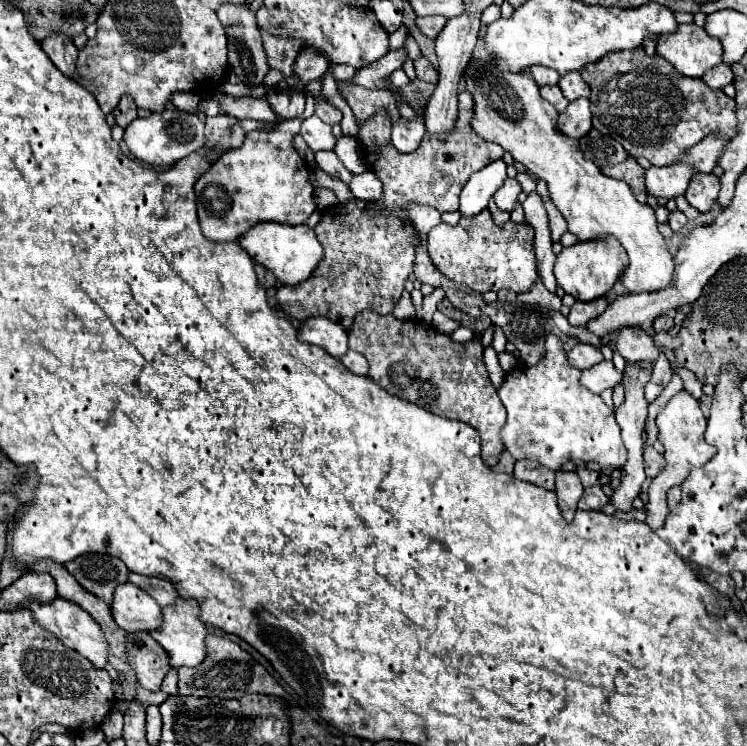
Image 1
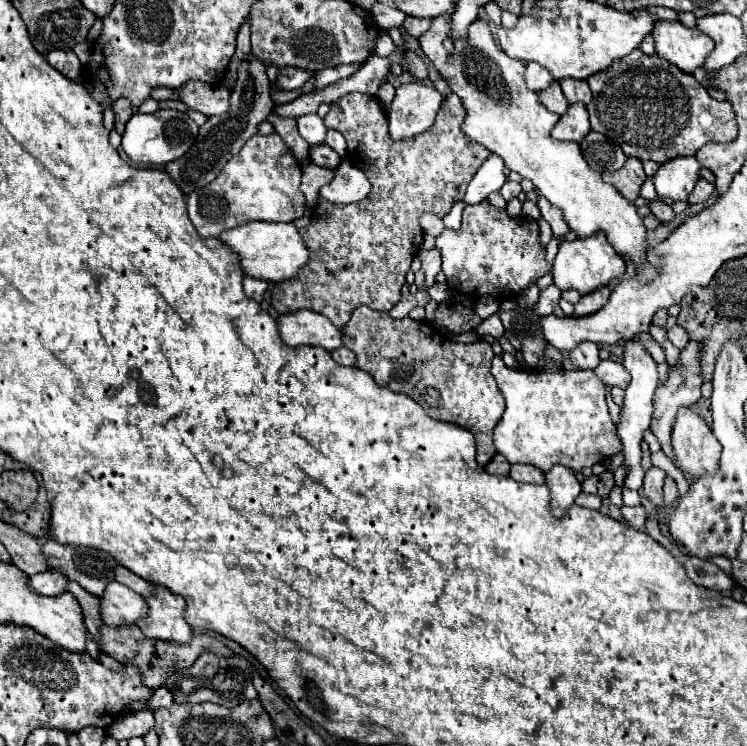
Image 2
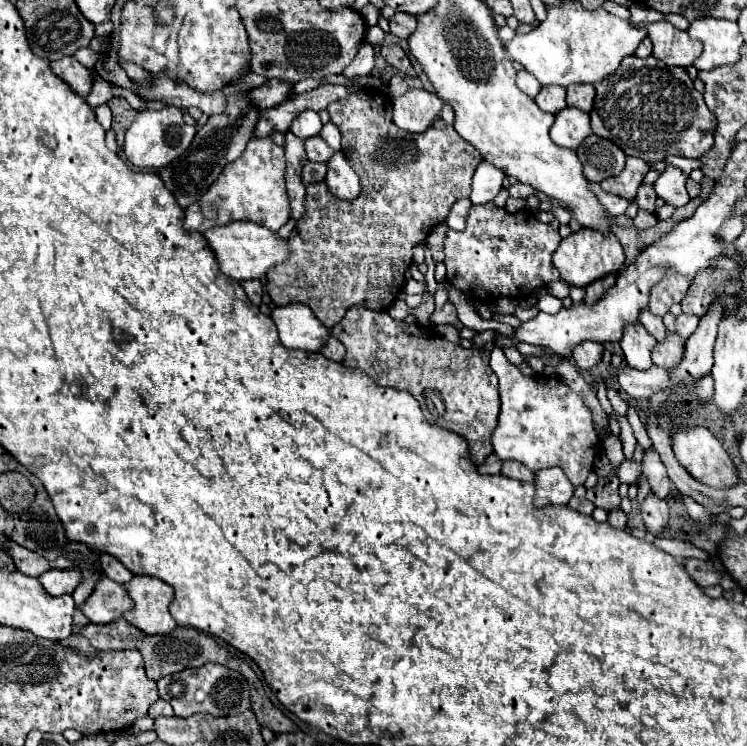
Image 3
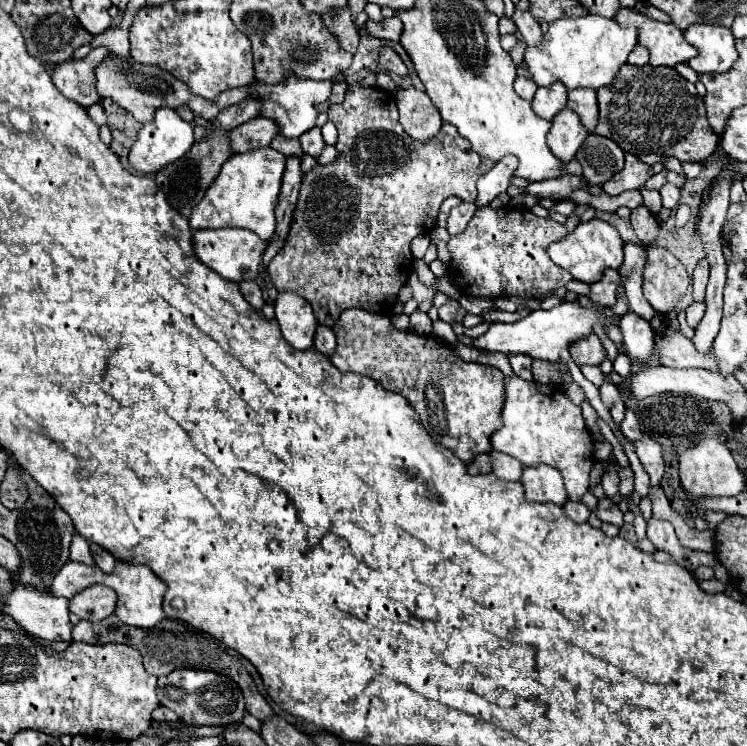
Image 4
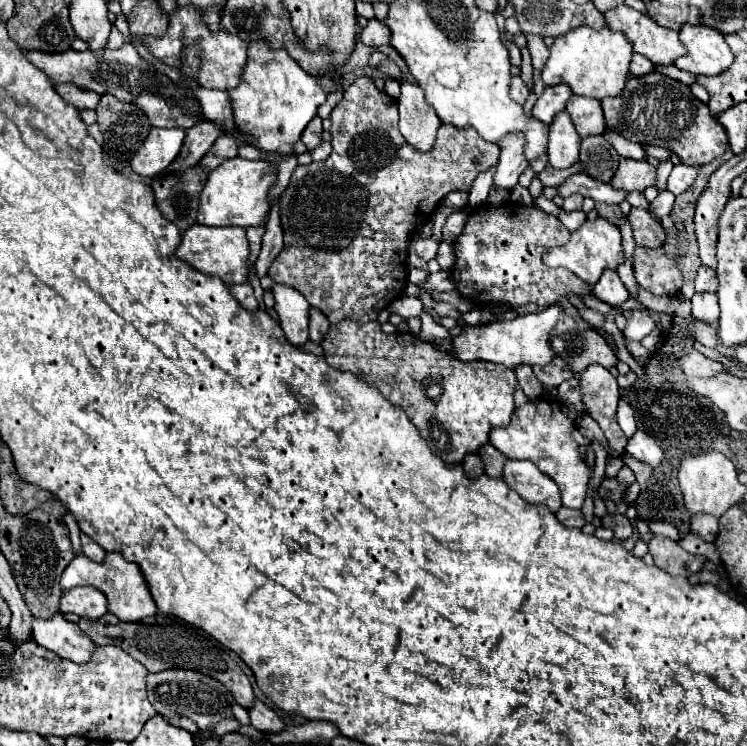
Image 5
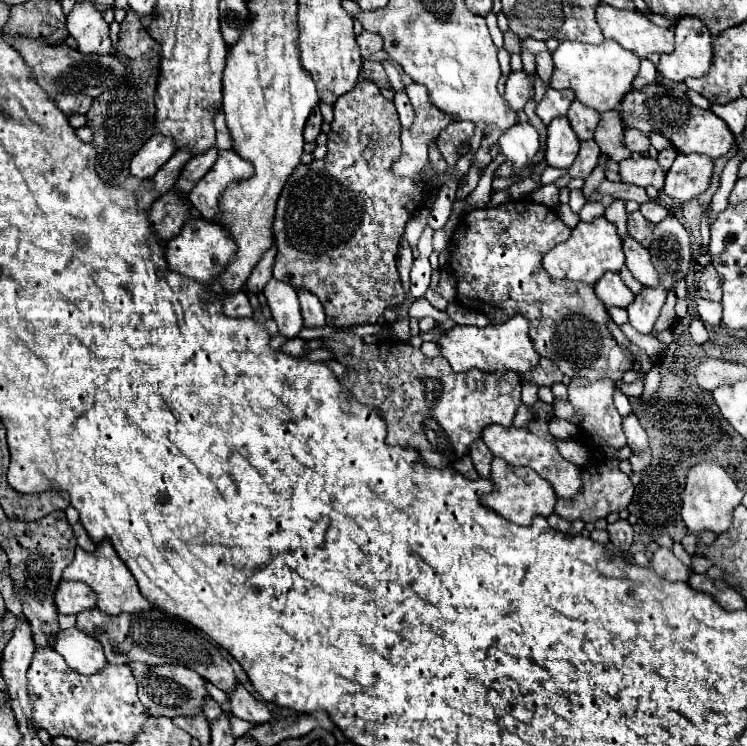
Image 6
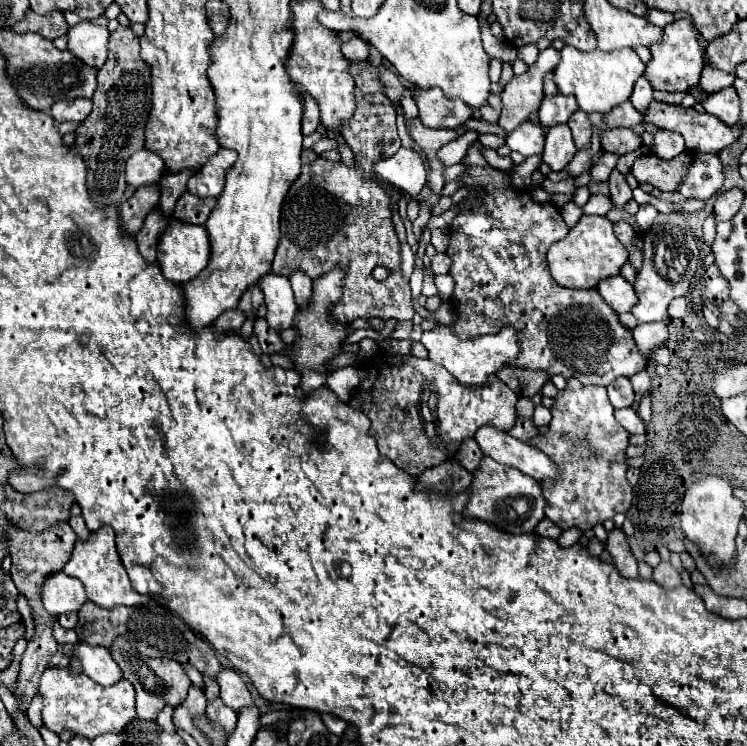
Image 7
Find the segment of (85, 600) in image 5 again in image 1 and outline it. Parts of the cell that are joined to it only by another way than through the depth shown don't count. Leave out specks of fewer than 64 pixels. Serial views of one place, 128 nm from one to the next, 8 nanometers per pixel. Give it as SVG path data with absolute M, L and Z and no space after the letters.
M134 584L116 586L112 602L112 618L126 632L150 632L160 626L162 608Z

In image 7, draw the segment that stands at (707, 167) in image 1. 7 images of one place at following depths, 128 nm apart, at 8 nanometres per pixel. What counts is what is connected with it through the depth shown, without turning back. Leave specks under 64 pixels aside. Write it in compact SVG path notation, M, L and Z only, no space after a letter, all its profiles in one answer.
M640 204L640 210L634 216L636 218L636 230L638 232L646 232L652 226L656 216L658 216L658 210L652 204Z

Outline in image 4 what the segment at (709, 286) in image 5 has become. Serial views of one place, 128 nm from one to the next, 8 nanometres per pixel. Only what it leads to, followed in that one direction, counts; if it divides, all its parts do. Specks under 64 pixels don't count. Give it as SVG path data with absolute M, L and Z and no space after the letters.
M700 260L694 270L694 300L698 300L698 302L704 300L706 284L708 284L708 262Z

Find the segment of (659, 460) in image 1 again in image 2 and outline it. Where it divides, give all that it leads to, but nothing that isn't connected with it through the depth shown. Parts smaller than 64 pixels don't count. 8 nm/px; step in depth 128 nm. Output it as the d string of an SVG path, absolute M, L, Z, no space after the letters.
M650 468L644 476L644 498L650 500L654 504L654 508L662 508L664 500L662 500L662 484L664 484L664 476L666 472L660 468Z

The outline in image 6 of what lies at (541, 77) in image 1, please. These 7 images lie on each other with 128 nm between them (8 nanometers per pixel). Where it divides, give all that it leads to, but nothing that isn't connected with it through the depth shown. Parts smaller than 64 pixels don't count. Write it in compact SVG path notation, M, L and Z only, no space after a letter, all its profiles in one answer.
M512 72L506 80L504 100L512 112L520 112L524 104L534 96L534 76L522 72Z

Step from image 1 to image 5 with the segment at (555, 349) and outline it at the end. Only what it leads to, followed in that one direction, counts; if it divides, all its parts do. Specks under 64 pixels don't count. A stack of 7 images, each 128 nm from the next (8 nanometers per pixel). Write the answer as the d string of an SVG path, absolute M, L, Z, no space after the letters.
M536 398L536 400L528 400L522 408L514 410L512 420L506 428L492 428L489 443L496 446L496 450L500 450L510 460L534 462L546 476L550 476L558 484L564 506L582 508L590 470L580 460L578 444L570 434L572 430L574 430L574 422L564 414L558 402Z

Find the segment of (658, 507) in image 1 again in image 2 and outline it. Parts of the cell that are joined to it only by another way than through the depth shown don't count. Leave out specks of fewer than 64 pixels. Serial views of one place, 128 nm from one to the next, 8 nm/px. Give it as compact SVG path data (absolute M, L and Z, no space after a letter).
M680 408L676 416L672 448L678 468L694 478L712 476L718 470L722 446L712 434L710 426L690 408Z

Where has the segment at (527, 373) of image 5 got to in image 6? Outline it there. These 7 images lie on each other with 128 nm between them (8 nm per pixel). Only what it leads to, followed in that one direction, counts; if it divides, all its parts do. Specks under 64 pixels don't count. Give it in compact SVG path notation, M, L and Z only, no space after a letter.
M524 382L522 384L522 402L526 404L526 406L532 406L534 402L538 402L538 386L534 386L534 384L530 384L530 382Z

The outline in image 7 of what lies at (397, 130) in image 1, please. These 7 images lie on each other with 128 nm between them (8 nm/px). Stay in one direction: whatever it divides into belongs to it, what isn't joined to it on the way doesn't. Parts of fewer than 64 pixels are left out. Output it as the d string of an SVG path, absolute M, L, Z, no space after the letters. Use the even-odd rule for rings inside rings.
M440 88L420 90L416 96L420 120L430 128L456 128L472 118L472 108L458 98L448 98ZM400 148L392 158L374 164L374 172L390 180L398 190L408 192L412 198L420 194L426 184L424 162L412 148Z

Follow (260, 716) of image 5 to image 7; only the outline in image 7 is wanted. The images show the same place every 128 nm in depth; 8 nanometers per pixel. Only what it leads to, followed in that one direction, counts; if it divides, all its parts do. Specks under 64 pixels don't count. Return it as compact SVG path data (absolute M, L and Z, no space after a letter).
M222 666L218 674L220 676L216 676L216 682L220 684L220 698L224 700L224 704L228 704L236 712L244 706L254 706L252 696L236 670Z

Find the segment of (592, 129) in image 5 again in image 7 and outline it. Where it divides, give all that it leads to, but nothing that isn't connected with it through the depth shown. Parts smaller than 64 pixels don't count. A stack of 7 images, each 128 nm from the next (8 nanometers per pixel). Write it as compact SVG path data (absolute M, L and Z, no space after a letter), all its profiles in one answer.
M576 110L574 116L568 120L568 126L572 130L576 148L578 150L588 148L590 146L590 138L592 138L592 124L588 120L588 114L584 110Z

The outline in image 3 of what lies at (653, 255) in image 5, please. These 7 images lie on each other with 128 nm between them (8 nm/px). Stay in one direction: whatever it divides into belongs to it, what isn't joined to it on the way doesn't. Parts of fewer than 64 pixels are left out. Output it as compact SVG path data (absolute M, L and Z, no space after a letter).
M666 272L664 278L658 284L654 284L650 290L650 302L648 302L650 310L656 316L664 316L672 304L682 302L686 294L684 288L690 288L688 278L684 278L678 272Z

